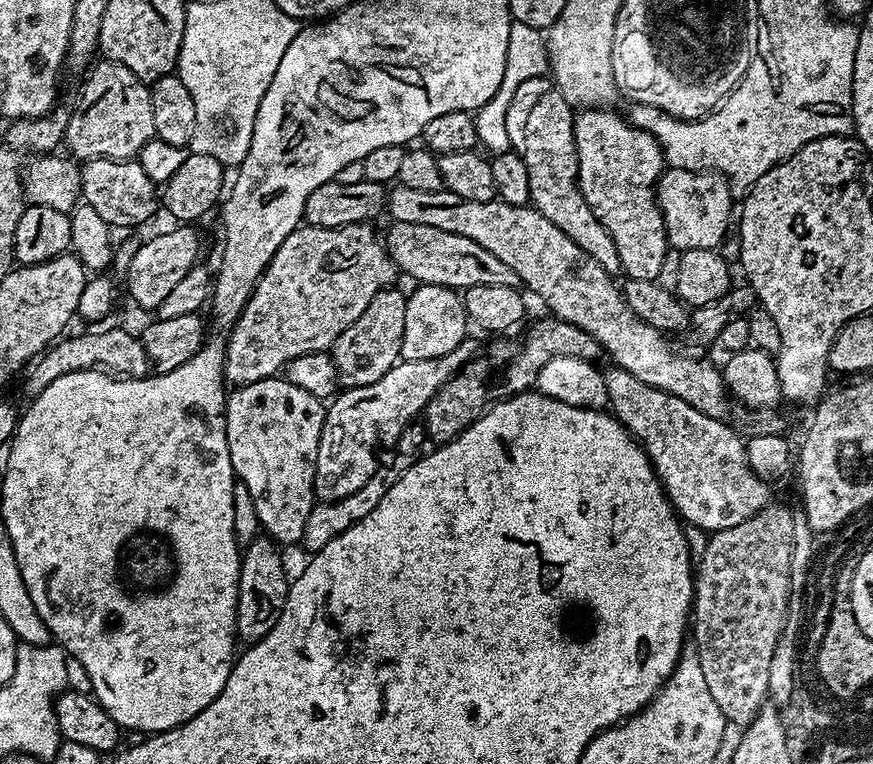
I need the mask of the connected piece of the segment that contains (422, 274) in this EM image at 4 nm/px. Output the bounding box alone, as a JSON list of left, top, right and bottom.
[382,221,523,290]

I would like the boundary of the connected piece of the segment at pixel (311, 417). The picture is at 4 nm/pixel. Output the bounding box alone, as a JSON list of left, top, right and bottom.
[224,378,325,545]

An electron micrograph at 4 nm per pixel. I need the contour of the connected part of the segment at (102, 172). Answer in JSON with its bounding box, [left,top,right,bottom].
[80,159,158,229]

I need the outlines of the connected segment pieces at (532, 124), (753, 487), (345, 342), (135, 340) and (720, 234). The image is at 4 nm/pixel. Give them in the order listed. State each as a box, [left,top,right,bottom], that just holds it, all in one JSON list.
[[505,75,621,274],[603,367,769,534],[330,286,408,388],[28,328,150,393],[656,167,734,252]]

